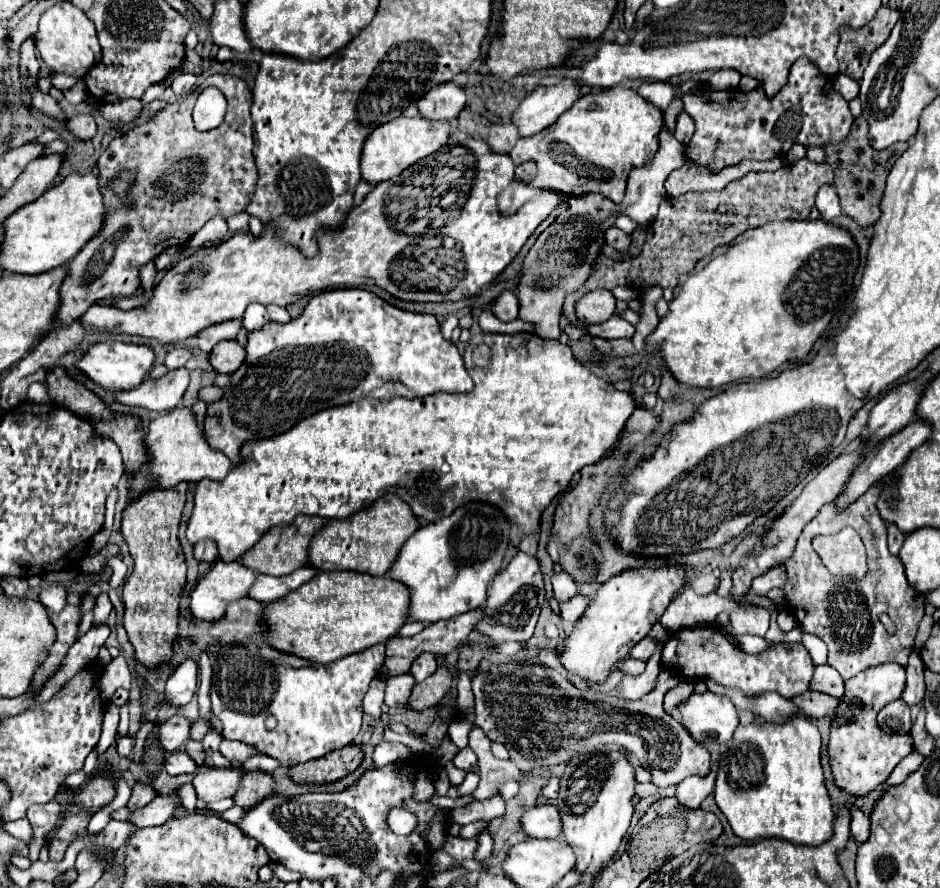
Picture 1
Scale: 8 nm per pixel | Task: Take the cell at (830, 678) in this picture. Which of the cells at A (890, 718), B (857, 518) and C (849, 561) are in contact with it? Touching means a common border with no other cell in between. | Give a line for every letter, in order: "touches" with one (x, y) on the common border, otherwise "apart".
A: apart
B: touches (837, 671)
C: apart

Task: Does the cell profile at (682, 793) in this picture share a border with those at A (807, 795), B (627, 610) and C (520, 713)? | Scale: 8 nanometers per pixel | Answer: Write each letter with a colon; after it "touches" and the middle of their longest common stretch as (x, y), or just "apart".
A: touches (716, 777)
B: apart
C: touches (694, 775)

